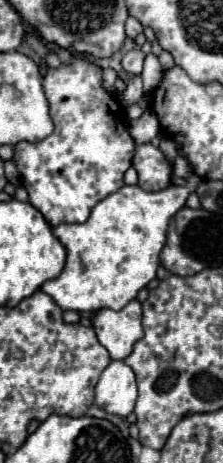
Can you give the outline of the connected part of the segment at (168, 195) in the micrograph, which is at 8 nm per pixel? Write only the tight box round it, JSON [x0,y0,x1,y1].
[42,173,202,313]

